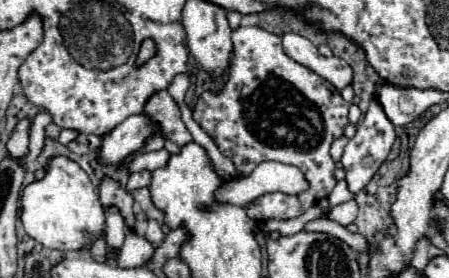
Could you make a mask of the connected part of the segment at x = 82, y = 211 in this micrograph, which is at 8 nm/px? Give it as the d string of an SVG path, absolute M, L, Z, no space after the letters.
M53 156L47 162L45 176L23 188L21 222L33 240L55 250L81 250L105 230L105 214L95 186L85 170L67 156Z

